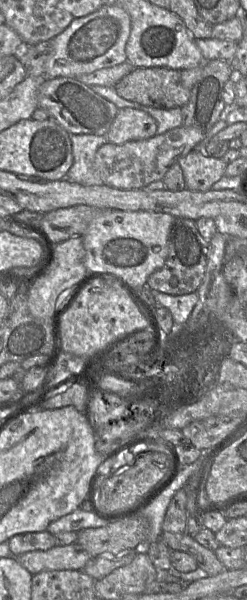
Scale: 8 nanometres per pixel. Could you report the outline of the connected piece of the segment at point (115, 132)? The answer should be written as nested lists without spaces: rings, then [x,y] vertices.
[[[123,107],[118,110],[106,134],[107,141],[123,144],[128,141],[148,139],[157,134],[157,123],[145,111]]]

